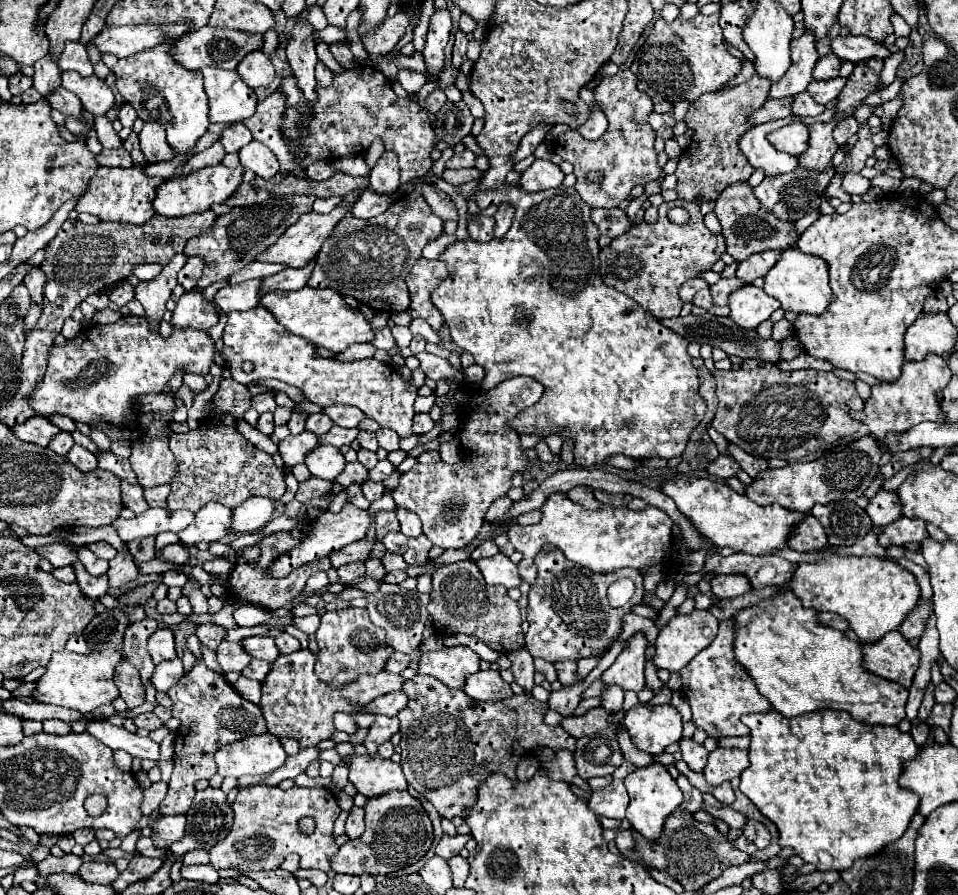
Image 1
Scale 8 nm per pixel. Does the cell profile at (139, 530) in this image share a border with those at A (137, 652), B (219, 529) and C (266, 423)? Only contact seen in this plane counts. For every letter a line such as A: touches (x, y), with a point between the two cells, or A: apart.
A: apart
B: touches (189, 524)
C: apart

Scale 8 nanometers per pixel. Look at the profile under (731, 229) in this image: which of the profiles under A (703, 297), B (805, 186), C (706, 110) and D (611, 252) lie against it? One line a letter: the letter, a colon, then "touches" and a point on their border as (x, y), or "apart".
A: apart
B: touches (768, 210)
C: touches (729, 186)
D: touches (724, 242)

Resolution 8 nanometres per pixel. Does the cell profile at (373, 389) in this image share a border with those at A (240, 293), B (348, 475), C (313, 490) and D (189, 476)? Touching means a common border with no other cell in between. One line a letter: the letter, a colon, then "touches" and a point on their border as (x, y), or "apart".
A: touches (243, 311)
B: apart
C: apart
D: touches (238, 381)

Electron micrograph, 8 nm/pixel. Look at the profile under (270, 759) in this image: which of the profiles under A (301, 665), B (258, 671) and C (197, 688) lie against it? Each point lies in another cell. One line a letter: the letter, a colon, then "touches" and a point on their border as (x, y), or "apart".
A: touches (272, 733)
B: apart
C: touches (230, 743)

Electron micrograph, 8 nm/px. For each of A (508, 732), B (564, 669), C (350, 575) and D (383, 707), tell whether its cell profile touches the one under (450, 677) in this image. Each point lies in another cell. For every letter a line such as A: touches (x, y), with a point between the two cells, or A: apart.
A: touches (440, 681)
B: apart
C: apart
D: apart

